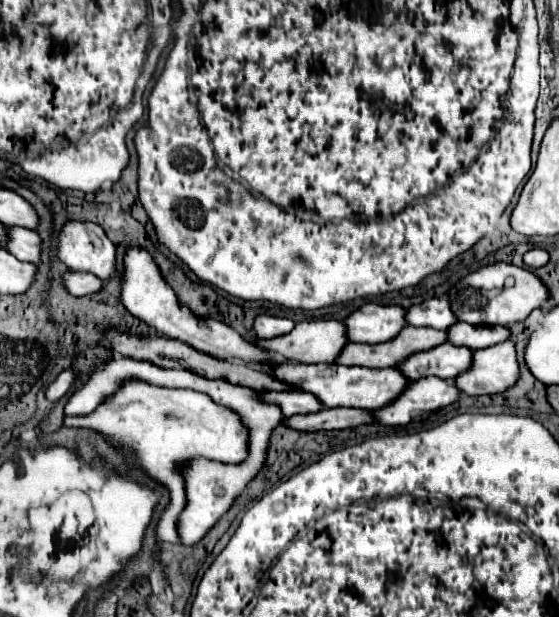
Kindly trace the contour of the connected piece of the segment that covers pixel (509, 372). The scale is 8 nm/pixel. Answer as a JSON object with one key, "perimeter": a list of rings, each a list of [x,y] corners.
{"perimeter":[[[512,341],[474,351],[474,367],[454,379],[466,395],[494,395],[512,387],[518,379],[518,361]]]}

